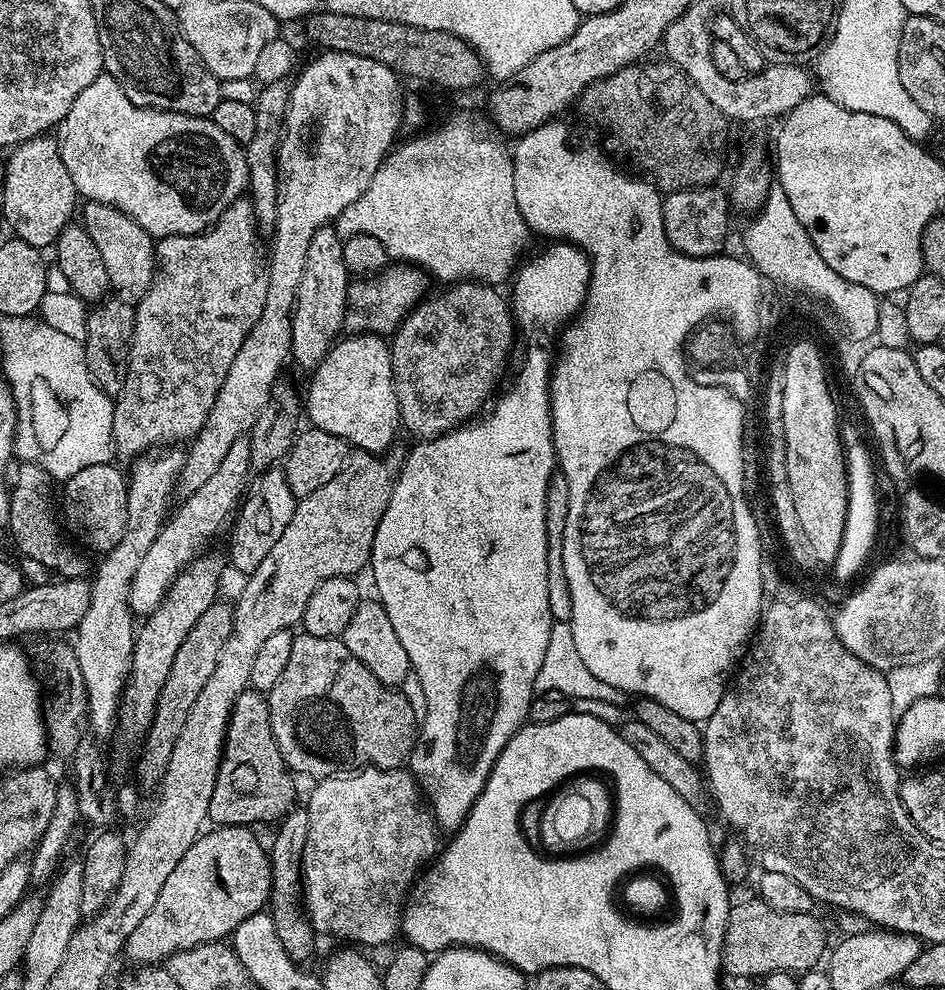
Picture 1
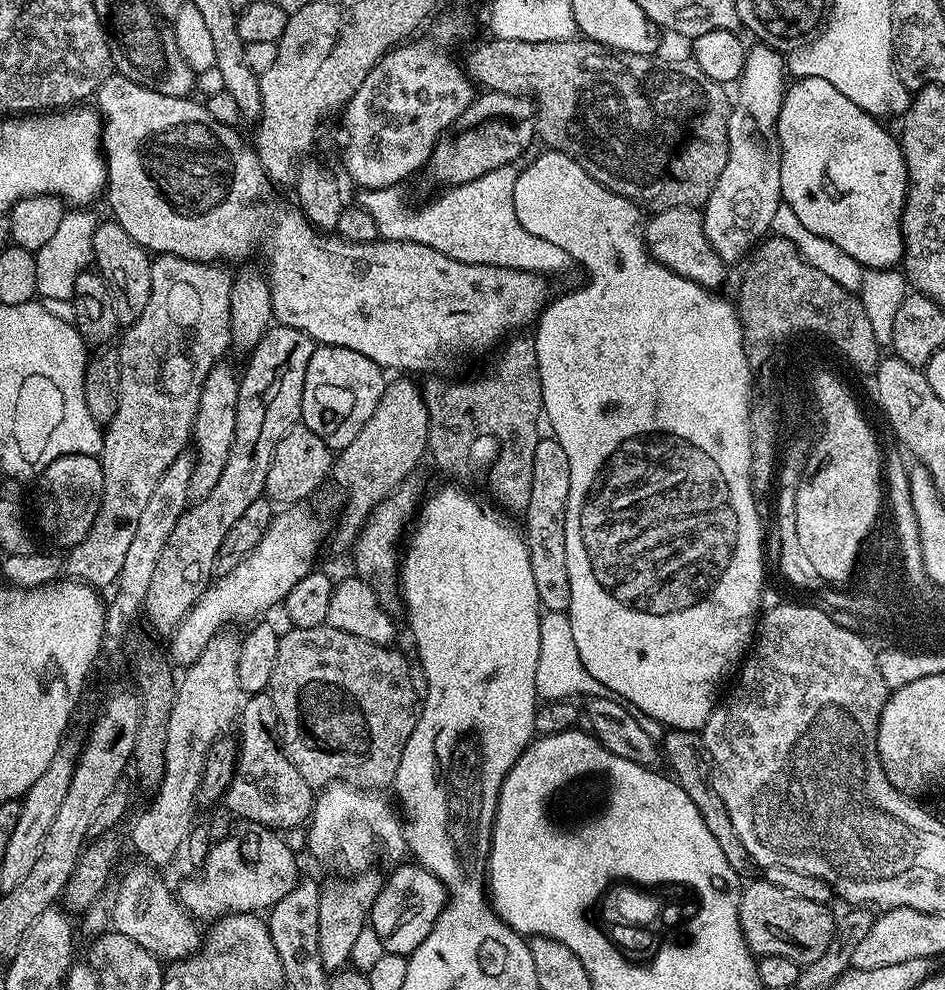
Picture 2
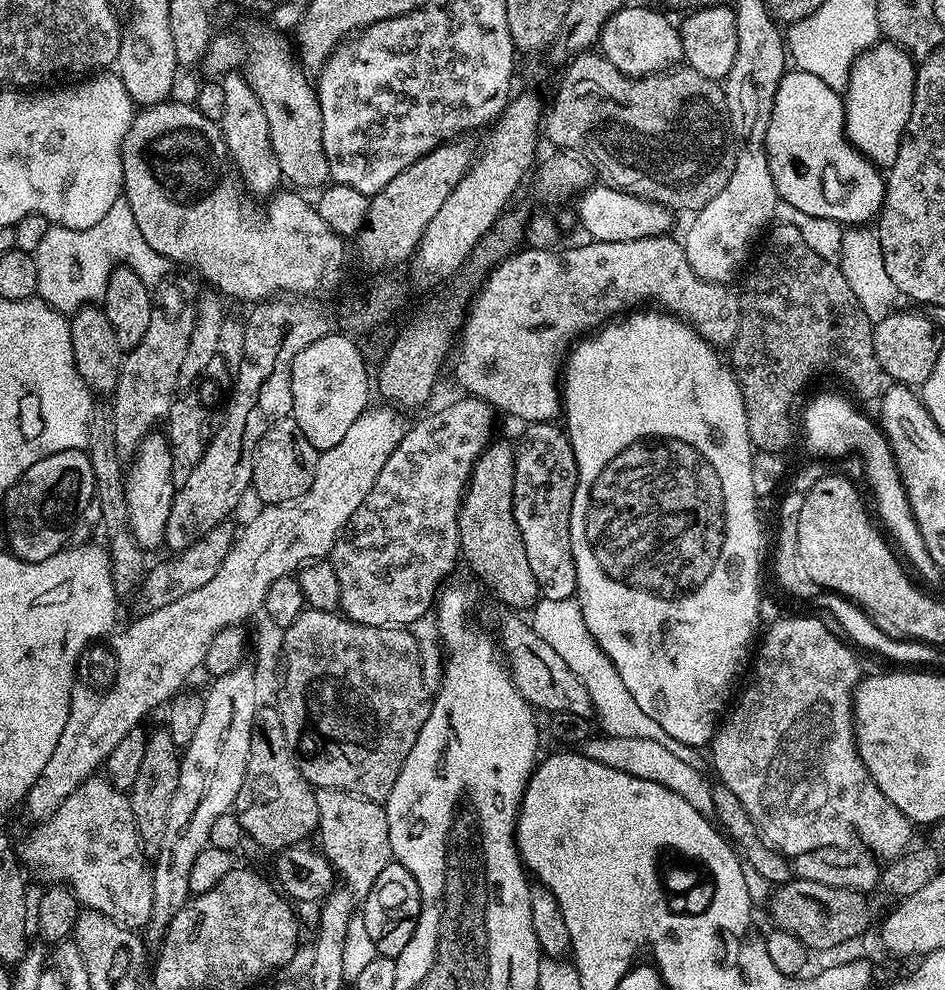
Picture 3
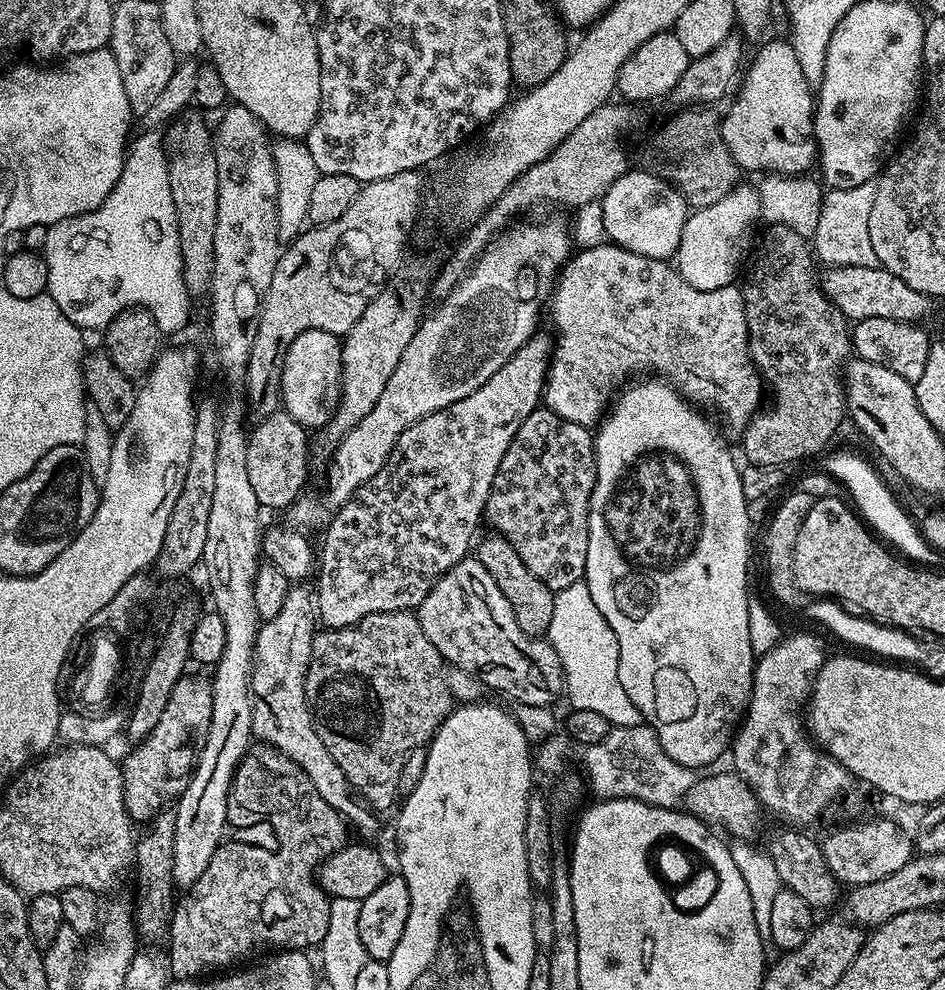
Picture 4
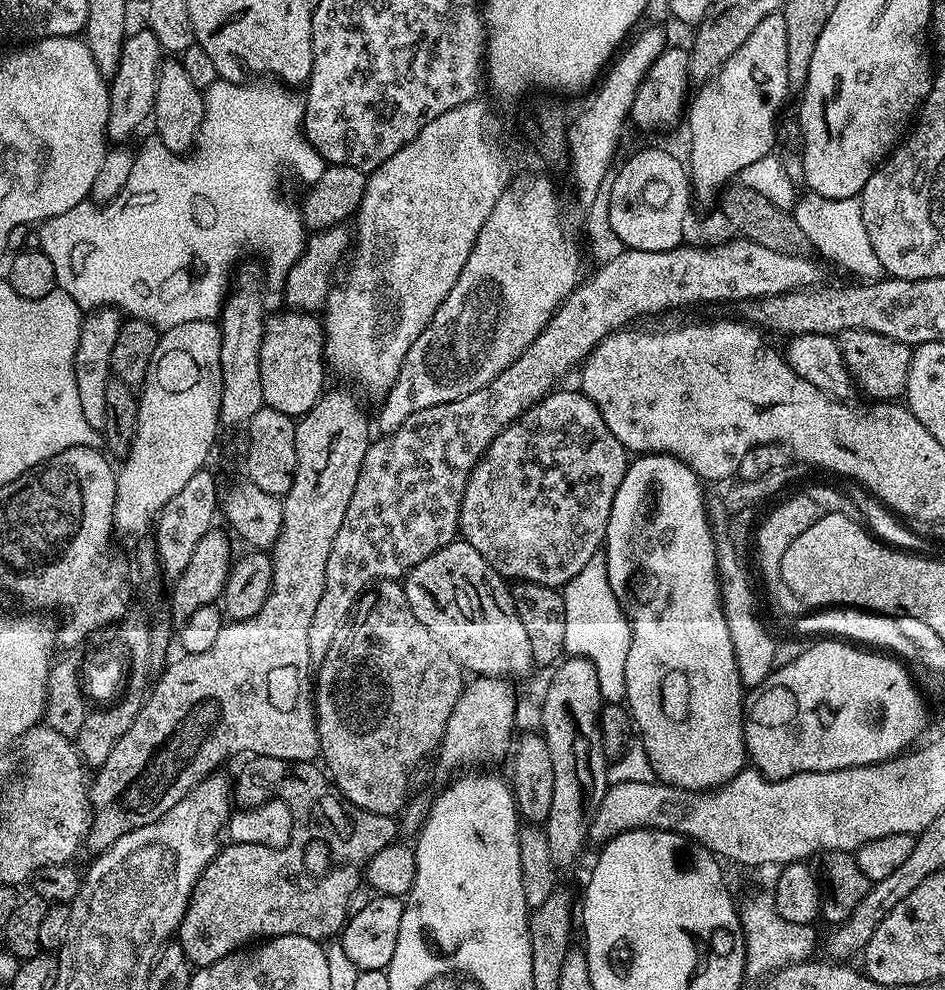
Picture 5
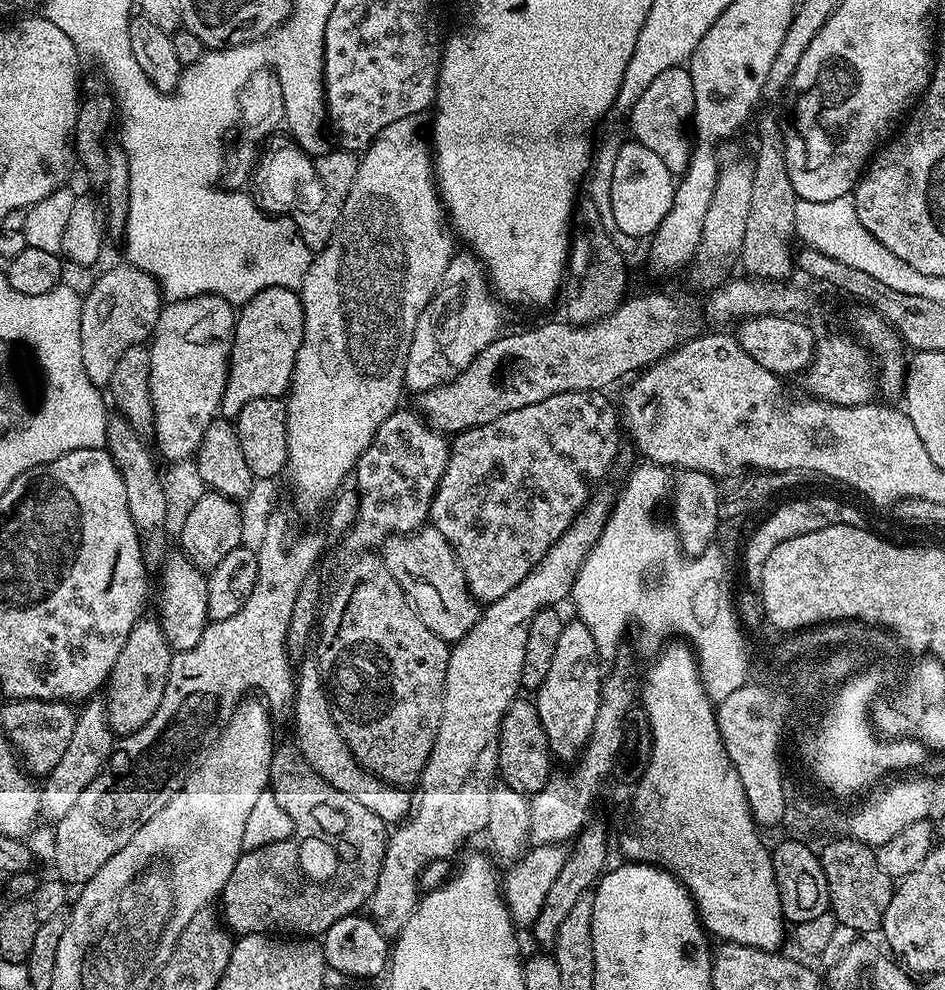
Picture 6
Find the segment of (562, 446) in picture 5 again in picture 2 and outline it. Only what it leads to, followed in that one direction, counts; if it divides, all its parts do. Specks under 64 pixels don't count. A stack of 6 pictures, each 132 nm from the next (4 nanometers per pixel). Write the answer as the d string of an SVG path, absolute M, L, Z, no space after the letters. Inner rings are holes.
M541 438L534 450L534 466L532 467L532 489L527 512L523 513L523 531L528 541L530 566L534 570L534 587L538 589L540 607L545 613L567 613L570 606L570 570L566 568L566 510L570 498L570 462L566 458L566 450L554 438Z

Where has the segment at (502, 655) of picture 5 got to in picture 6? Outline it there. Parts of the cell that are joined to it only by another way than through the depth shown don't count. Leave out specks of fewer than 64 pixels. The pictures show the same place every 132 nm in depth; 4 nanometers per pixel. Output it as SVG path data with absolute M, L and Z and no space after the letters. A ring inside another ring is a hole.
M425 526L406 536L389 536L382 545L382 559L386 570L394 574L418 618L438 638L449 642L460 640L480 621L481 605L468 589L462 566L456 561L450 542L436 528Z

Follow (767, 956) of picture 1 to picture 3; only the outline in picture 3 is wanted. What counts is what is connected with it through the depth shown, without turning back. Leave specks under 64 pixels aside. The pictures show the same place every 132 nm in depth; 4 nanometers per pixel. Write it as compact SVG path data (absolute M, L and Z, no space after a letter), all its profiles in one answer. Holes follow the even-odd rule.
M789 879L788 883L779 885L771 897L772 920L777 929L782 932L794 934L810 950L816 948L836 948L855 936L860 936L872 924L872 908L868 905L869 897L862 892L856 892L853 888L835 888L826 886L822 882L810 882L809 880Z

